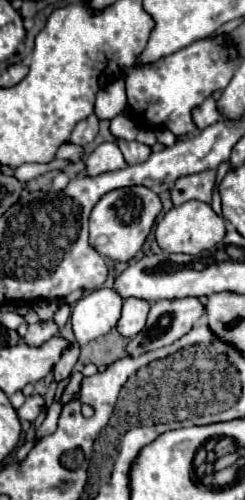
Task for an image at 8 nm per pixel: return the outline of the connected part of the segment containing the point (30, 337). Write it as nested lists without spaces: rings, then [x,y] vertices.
[[[43,321],[43,323],[29,325],[27,335],[25,335],[23,339],[25,339],[25,343],[27,343],[27,345],[37,347],[37,345],[43,345],[45,341],[49,341],[49,339],[51,339],[51,337],[55,337],[55,335],[59,335],[57,325],[55,325],[53,321]]]

